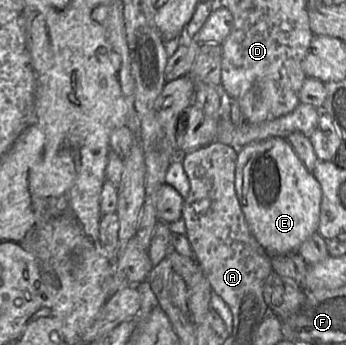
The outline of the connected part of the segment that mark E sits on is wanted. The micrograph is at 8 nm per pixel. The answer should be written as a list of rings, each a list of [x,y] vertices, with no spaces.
[[[271,137],[238,150],[235,190],[251,233],[271,256],[298,252],[300,245],[317,232],[321,186],[287,139]]]

